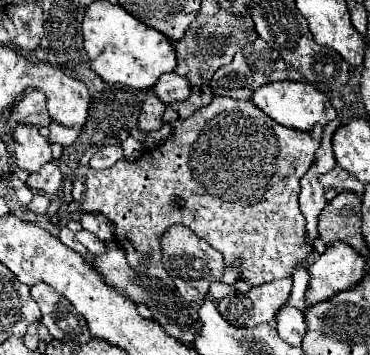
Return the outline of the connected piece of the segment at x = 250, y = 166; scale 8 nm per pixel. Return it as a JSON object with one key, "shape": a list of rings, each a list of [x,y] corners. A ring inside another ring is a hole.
{"shape":[[[214,96],[208,106],[202,106],[186,120],[172,122],[172,136],[156,150],[142,154],[142,158],[128,162],[120,158],[106,170],[86,172],[86,190],[82,208],[86,212],[100,212],[114,224],[114,238],[126,250],[130,268],[138,274],[164,280],[170,288],[170,276],[162,266],[160,238],[172,224],[188,226],[196,236],[204,238],[214,250],[218,250],[226,266],[240,260],[238,278],[250,286],[260,286],[278,278],[290,278],[290,270],[308,258],[312,246],[306,246],[306,220],[298,206],[300,178],[314,162],[314,152],[322,140],[322,126],[310,132],[286,128],[266,116],[250,100],[234,100],[228,96]],[[182,198],[186,204],[182,210],[172,206],[172,200]],[[150,256],[148,266],[142,266],[142,258]]]}

